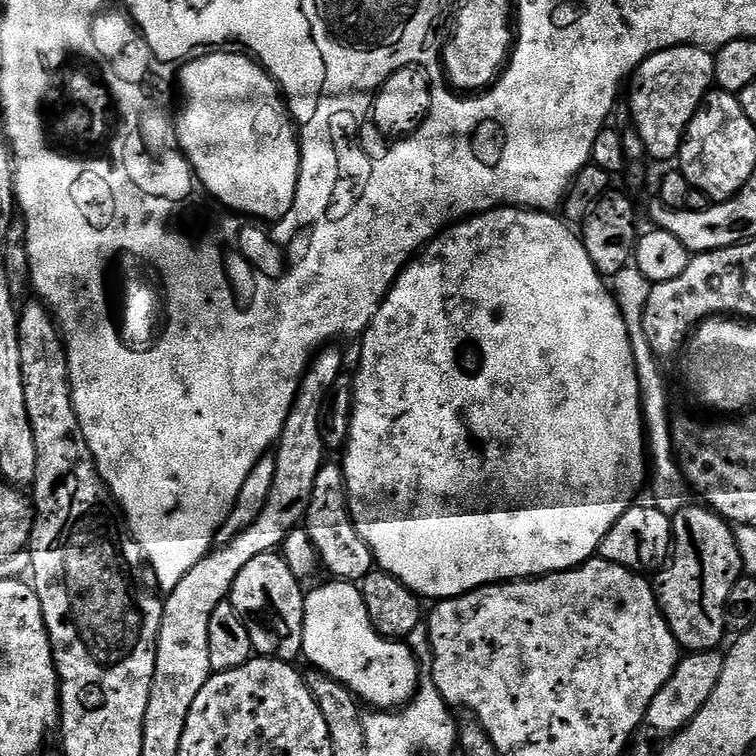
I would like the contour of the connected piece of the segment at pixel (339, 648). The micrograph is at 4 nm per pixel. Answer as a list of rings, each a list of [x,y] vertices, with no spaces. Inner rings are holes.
[[[333,579],[332,584],[324,584],[321,588],[309,591],[304,598],[304,651],[303,659],[312,663],[317,672],[324,672],[343,684],[357,701],[363,702],[372,710],[399,710],[412,699],[420,686],[422,673],[416,656],[407,648],[407,643],[390,640],[380,636],[378,630],[372,628],[370,614],[366,610],[366,602],[362,598],[359,587],[347,580]]]

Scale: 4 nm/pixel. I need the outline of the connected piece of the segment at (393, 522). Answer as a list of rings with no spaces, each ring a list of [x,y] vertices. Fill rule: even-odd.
[[[496,206],[491,212],[481,212],[469,216],[445,228],[427,248],[423,249],[415,258],[408,261],[406,267],[398,274],[396,285],[386,294],[378,314],[364,331],[360,344],[360,365],[354,371],[352,382],[352,417],[350,418],[350,434],[348,443],[343,449],[342,467],[344,469],[344,491],[348,499],[348,510],[352,513],[352,521],[358,534],[370,546],[375,567],[381,572],[390,574],[399,584],[404,584],[411,592],[425,601],[439,602],[454,600],[457,596],[464,596],[468,592],[475,592],[488,587],[489,584],[503,584],[505,582],[527,582],[538,576],[550,576],[578,568],[588,560],[593,559],[600,551],[602,538],[610,534],[610,526],[626,514],[626,510],[633,507],[637,499],[636,491],[645,487],[646,477],[650,472],[650,460],[646,455],[646,433],[644,431],[644,415],[640,409],[640,391],[638,390],[638,374],[634,350],[626,330],[626,322],[622,318],[620,308],[616,305],[615,295],[610,291],[594,262],[590,262],[590,254],[586,254],[583,239],[572,232],[573,229],[559,215],[538,212],[519,206]]]

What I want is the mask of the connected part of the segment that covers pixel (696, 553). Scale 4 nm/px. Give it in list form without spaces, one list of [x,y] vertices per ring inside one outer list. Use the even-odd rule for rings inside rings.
[[[689,506],[672,517],[672,555],[666,567],[659,573],[660,581],[654,584],[656,603],[664,622],[670,626],[672,639],[688,652],[711,652],[726,640],[724,630],[724,607],[730,594],[730,586],[738,582],[744,572],[744,563],[738,550],[733,525],[707,506]]]

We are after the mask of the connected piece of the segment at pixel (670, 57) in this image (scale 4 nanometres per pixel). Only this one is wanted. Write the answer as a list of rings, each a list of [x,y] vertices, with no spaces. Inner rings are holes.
[[[683,44],[647,56],[631,77],[632,93],[626,97],[632,111],[631,123],[644,143],[644,151],[656,160],[675,161],[684,144],[684,132],[700,109],[700,103],[713,91],[716,79],[716,57],[707,48]]]

